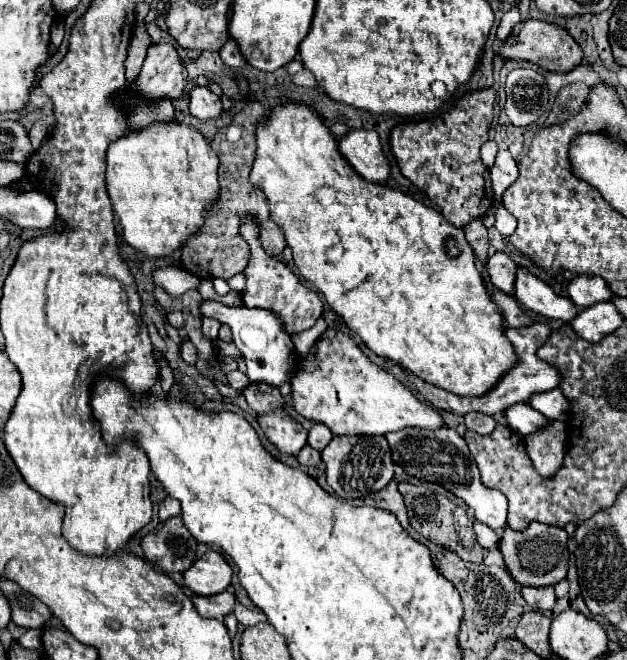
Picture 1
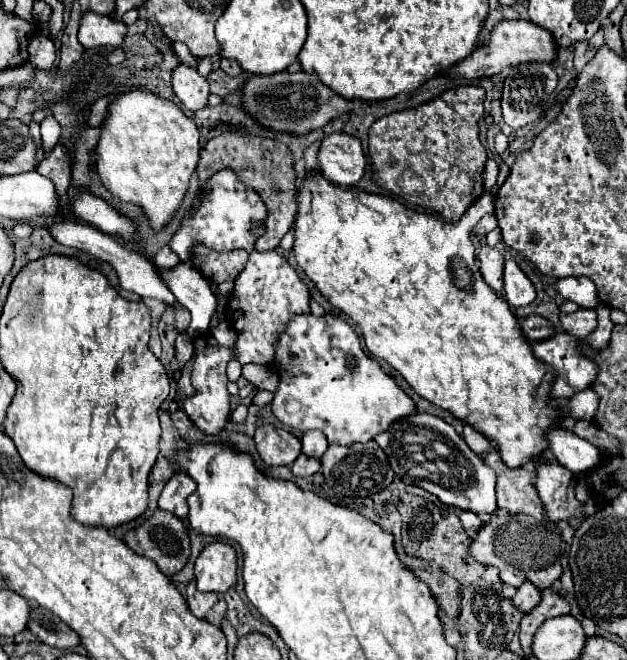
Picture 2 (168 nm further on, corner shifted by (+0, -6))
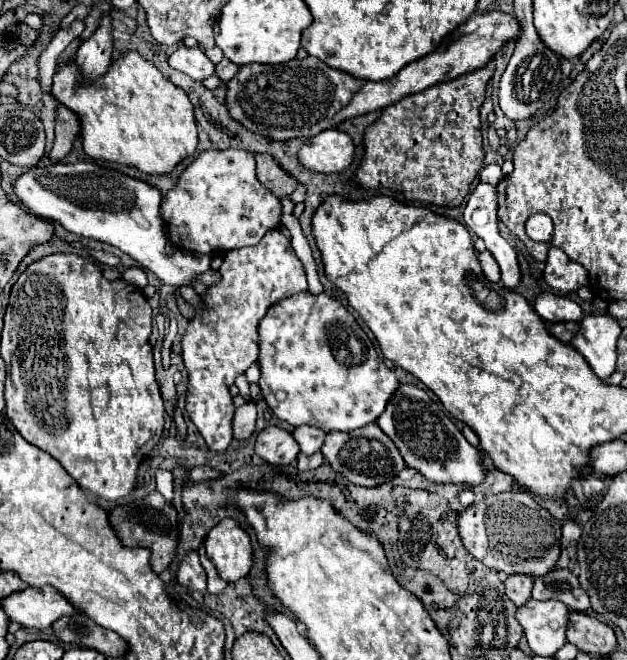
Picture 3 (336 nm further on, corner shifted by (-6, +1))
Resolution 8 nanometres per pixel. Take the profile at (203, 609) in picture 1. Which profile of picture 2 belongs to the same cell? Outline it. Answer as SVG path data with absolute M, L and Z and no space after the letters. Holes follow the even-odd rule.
M190 581L188 587L186 587L186 601L188 601L188 607L190 611L196 615L196 617L204 617L206 611L218 601L218 595L216 593L200 593L196 589L196 581Z

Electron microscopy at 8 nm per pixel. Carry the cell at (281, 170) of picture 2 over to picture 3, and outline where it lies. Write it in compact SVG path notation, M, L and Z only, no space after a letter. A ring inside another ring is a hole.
M254 154L256 166L258 166L258 180L278 198L290 198L290 194L296 190L298 180L290 176L280 162L276 162L270 154Z

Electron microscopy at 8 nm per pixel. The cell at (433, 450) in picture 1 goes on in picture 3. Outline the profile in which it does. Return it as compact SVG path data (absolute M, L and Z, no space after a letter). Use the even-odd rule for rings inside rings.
M400 384L398 392L390 398L386 410L378 418L378 426L398 446L406 466L418 470L428 482L462 484L468 488L484 484L486 468L480 450L464 438L464 434L448 418L438 398L428 390L412 384Z

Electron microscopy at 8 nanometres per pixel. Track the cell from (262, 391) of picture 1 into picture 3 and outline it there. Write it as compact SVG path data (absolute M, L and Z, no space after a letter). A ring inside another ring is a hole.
M266 426L258 436L254 444L256 454L270 462L270 464L290 464L300 454L298 442L292 438L292 434L278 426Z

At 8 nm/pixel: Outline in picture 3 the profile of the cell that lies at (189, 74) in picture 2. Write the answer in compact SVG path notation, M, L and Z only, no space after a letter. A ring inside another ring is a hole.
M182 46L168 58L168 64L174 70L188 74L192 80L198 80L198 82L202 82L204 78L214 74L214 64L210 62L210 58L200 48Z

